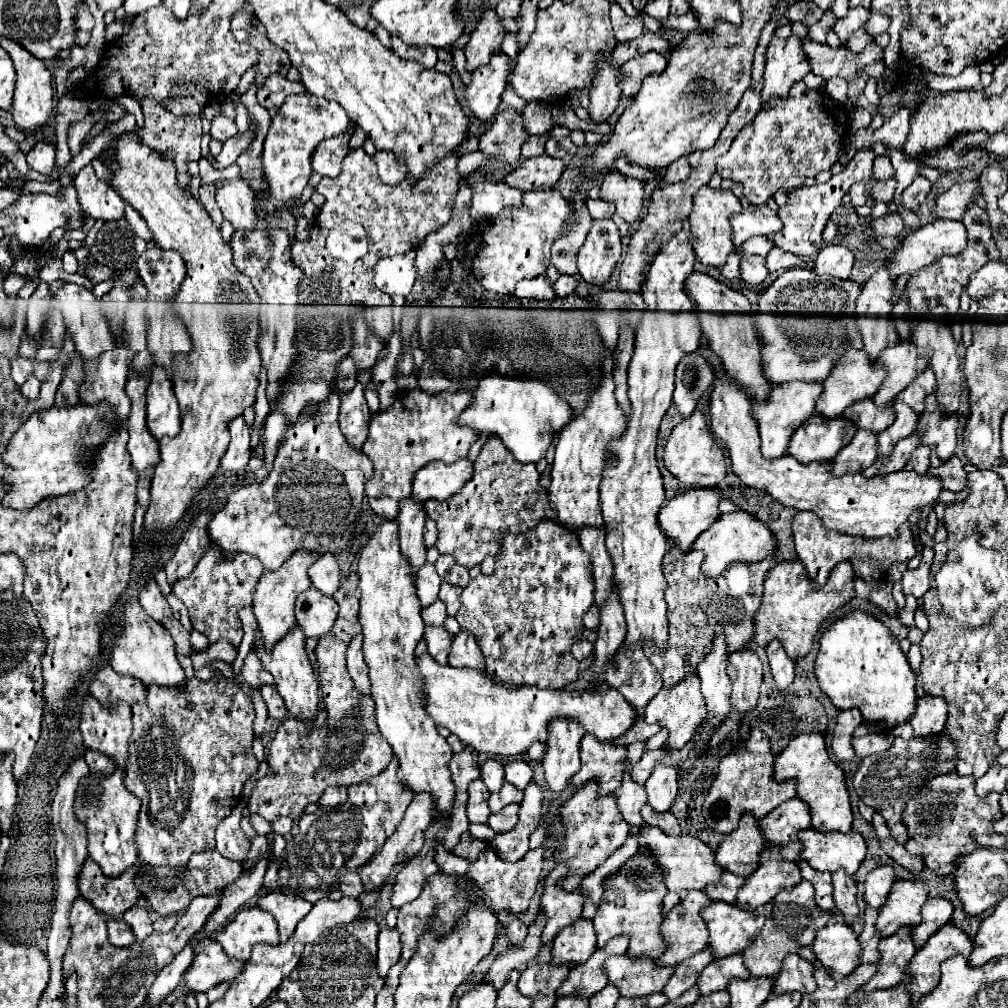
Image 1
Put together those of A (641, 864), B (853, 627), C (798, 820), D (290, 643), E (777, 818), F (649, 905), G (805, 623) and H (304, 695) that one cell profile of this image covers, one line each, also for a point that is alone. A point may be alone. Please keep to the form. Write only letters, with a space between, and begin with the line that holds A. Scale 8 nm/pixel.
A F
B
C E
D H
G

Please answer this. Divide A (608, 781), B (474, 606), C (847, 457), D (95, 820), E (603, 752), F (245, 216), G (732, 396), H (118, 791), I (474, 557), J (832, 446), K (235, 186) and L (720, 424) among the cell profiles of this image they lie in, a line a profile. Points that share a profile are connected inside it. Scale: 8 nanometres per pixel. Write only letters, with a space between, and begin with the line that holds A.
A E
B
C
D H
F K
G L
I
J

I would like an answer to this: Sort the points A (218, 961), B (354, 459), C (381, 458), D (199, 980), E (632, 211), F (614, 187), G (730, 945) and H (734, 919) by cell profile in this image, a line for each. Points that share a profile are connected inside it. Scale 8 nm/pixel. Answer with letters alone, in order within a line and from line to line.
A D
B
C
E F
G H

